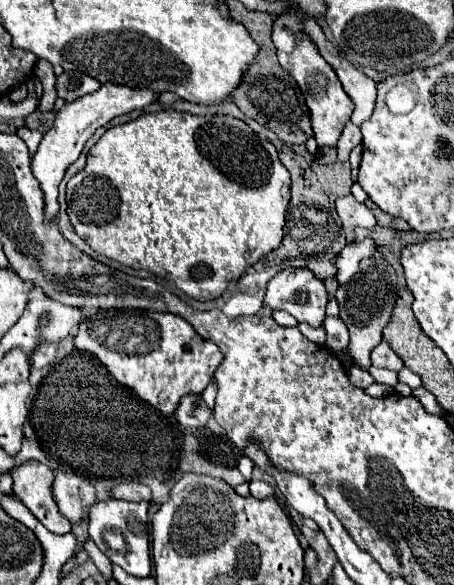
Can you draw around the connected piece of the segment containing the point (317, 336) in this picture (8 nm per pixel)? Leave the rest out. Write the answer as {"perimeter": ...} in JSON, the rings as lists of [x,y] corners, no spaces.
{"perimeter":[[[299,323],[297,325],[297,329],[309,339],[309,341],[313,341],[313,343],[317,343],[317,345],[323,345],[325,343],[325,331],[323,331],[323,327],[309,327],[309,325],[305,325],[305,323]]]}

